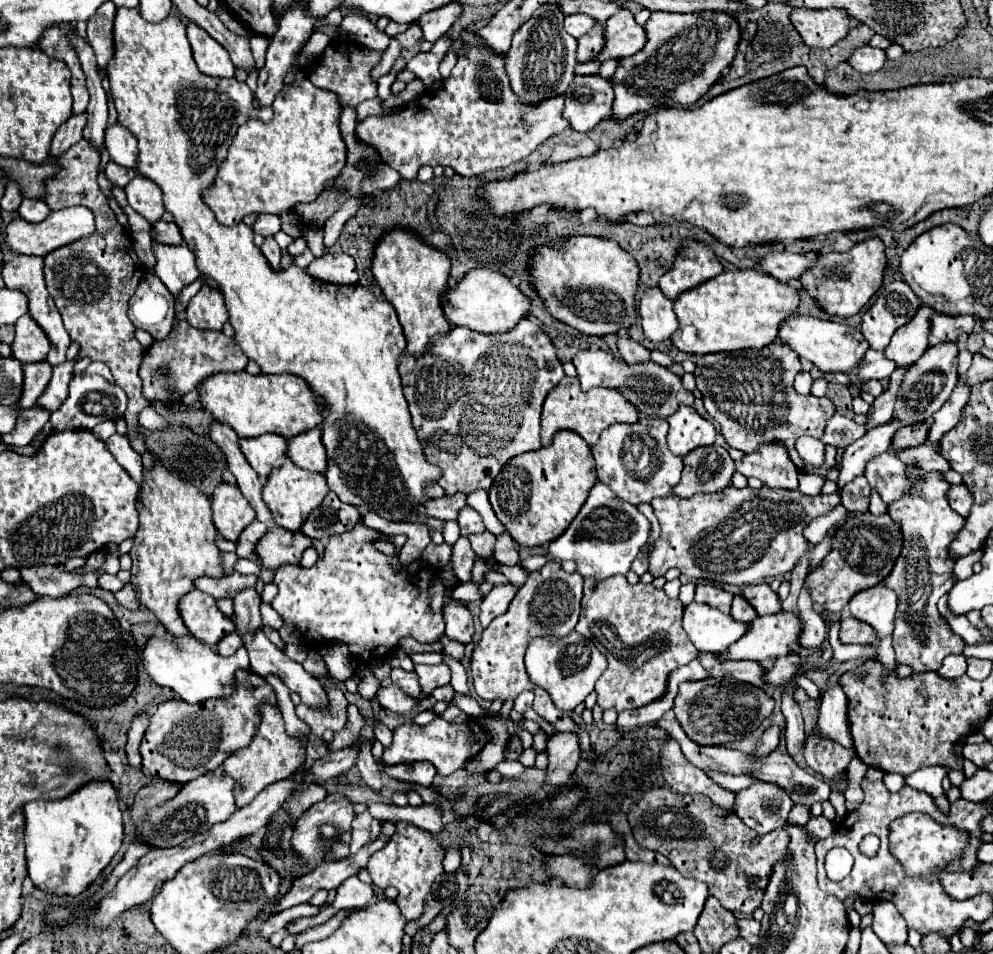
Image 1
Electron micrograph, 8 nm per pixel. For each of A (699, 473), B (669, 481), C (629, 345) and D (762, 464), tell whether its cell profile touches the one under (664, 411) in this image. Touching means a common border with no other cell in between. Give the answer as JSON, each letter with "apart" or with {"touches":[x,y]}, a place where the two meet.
{"A":"apart","B":{"touches":[657,417]},"C":{"touches":[632,363]},"D":"apart"}

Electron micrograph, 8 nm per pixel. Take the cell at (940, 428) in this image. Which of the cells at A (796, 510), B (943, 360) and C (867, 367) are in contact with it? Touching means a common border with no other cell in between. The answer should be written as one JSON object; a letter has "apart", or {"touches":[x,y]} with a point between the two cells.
{"A":"apart","B":{"touches":[943,402]},"C":"apart"}

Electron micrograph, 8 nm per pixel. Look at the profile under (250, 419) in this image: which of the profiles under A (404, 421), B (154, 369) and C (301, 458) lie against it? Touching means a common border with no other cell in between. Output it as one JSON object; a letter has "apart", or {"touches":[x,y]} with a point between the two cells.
{"A":{"touches":[307,387]},"B":{"touches":[219,372]},"C":{"touches":[303,431]}}

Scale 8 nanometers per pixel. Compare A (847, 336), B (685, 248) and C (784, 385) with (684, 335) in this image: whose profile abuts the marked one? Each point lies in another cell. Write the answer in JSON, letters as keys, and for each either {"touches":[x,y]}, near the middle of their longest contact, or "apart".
{"A":{"touches":[782,322]},"B":{"touches":[698,284]},"C":{"touches":[733,350]}}

